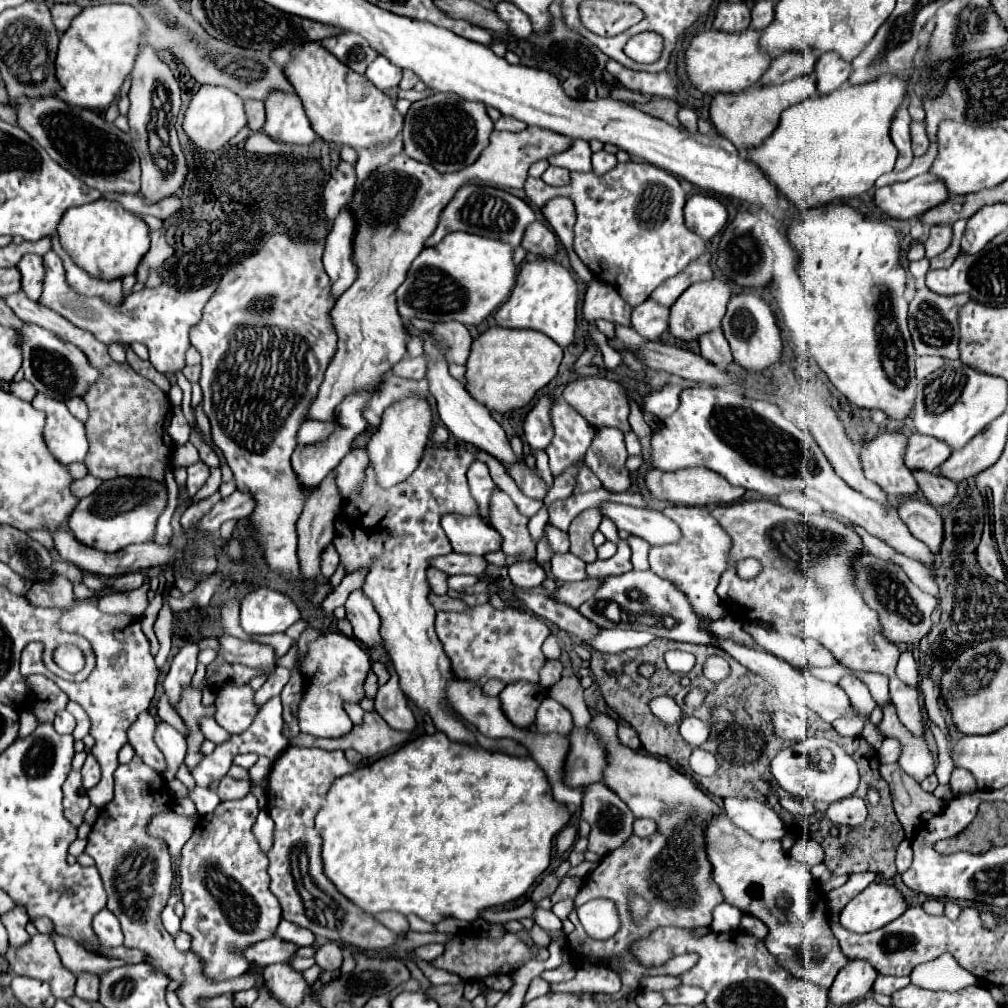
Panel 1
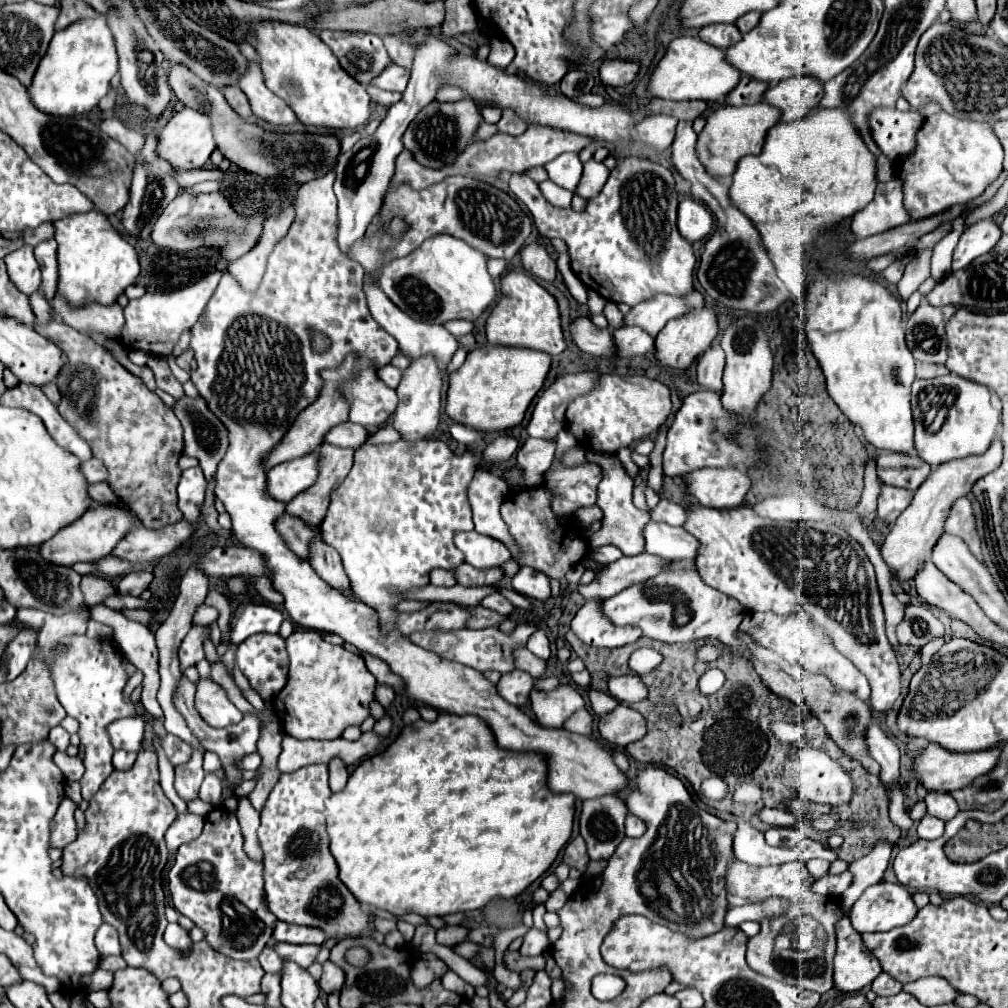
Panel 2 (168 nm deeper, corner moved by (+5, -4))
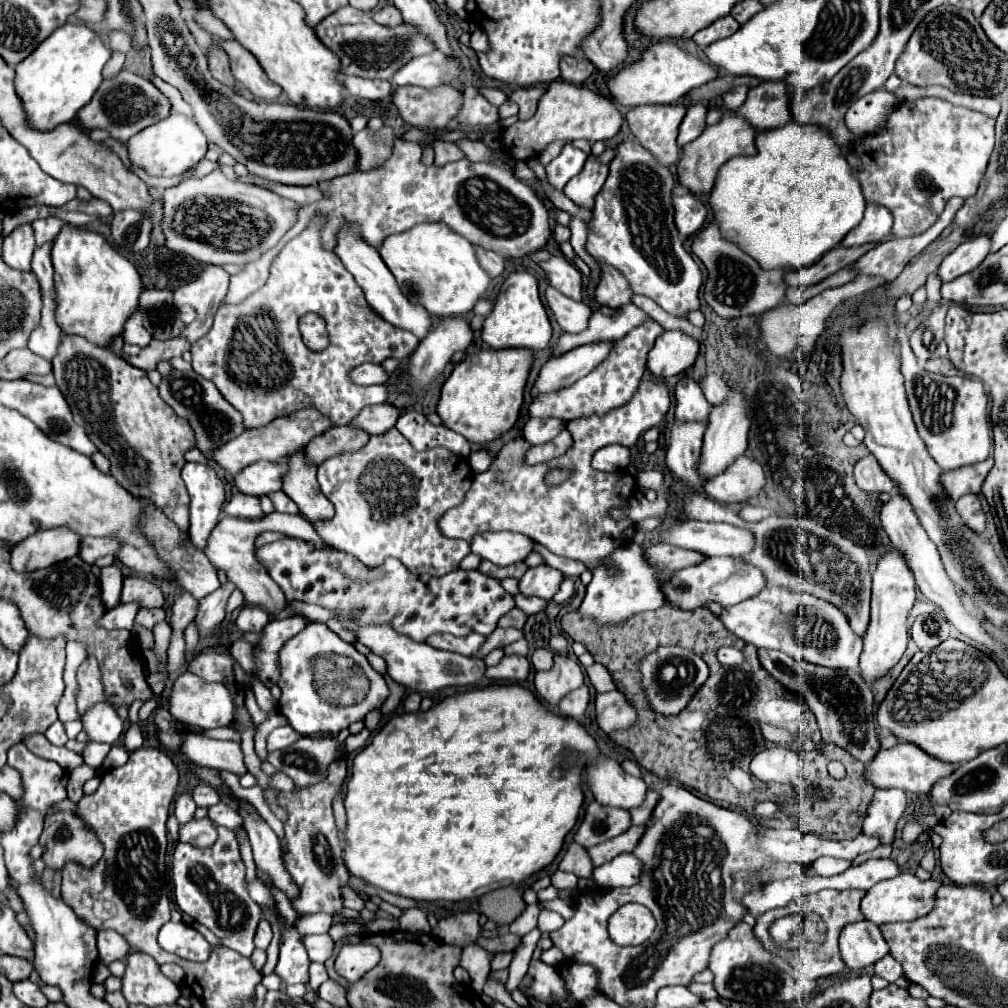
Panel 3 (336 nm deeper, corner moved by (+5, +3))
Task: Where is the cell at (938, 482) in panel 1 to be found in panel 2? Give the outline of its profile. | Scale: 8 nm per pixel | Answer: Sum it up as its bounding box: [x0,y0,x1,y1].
[946,498,984,564]

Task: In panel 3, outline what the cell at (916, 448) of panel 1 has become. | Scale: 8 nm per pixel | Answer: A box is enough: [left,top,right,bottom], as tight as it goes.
[854,455,898,495]

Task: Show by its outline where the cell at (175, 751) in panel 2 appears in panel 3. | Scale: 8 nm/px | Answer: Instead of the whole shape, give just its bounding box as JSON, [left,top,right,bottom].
[180,735,246,775]

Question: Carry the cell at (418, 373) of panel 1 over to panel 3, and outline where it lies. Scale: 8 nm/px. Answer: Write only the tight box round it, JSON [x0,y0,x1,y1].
[350,363,390,385]

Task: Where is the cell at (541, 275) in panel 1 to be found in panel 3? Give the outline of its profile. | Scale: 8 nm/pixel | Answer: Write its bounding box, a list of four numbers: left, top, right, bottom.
[482,271,552,349]

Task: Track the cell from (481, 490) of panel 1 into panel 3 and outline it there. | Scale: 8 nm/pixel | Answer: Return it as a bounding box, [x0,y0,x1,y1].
[534,543,586,577]

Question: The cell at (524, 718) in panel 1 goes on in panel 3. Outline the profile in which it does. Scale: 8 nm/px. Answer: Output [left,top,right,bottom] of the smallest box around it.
[486,655,530,683]

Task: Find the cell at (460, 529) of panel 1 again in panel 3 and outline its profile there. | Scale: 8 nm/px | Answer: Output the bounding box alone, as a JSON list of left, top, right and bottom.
[470,531,532,565]

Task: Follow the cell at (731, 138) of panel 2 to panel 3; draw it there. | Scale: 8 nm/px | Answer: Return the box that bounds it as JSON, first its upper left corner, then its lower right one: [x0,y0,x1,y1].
[676,111,756,193]

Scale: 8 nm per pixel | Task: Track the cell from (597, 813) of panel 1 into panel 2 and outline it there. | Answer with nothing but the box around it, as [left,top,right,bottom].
[580,796,628,856]

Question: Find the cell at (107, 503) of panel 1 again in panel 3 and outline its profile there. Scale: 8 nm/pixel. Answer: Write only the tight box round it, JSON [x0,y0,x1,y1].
[12,527,82,573]

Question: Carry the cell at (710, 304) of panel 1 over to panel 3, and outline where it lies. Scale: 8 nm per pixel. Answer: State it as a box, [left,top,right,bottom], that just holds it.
[648,331,700,379]

